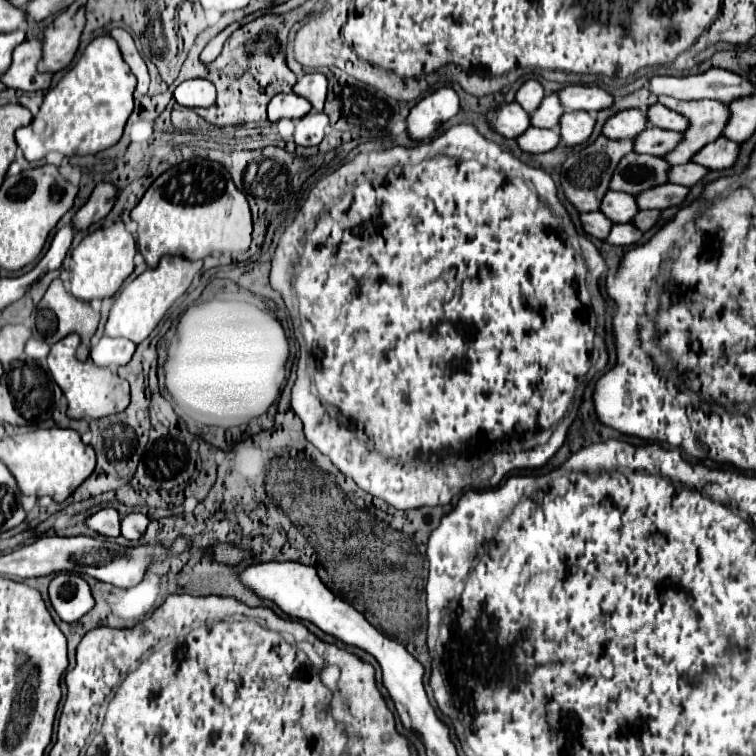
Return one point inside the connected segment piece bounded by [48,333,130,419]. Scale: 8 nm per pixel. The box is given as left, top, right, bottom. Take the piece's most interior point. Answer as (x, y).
(94, 392)

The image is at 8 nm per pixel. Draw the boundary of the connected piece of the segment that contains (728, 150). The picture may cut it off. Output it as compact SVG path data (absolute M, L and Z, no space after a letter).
M718 137L716 141L704 145L694 157L692 161L698 165L704 165L706 169L728 169L734 165L738 155L738 145L728 141L726 137Z

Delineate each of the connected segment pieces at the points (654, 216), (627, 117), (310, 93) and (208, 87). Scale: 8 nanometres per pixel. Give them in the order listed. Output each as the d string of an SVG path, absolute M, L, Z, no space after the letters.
M638 211L632 219L632 223L640 229L640 231L648 231L656 221L658 221L660 211Z
M626 109L614 113L602 127L602 135L608 139L634 139L646 129L646 113L638 109Z
M308 73L294 85L294 93L308 99L312 103L312 111L322 111L326 101L326 91L328 83L322 73Z
M188 79L176 87L174 99L178 105L184 105L190 109L210 107L216 101L216 89L214 89L214 83L206 79Z

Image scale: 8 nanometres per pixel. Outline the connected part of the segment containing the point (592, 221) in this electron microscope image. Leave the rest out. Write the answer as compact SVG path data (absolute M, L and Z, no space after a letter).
M600 211L580 213L580 221L582 221L582 229L596 239L606 239L612 227L612 221L606 221L606 217L602 217Z

